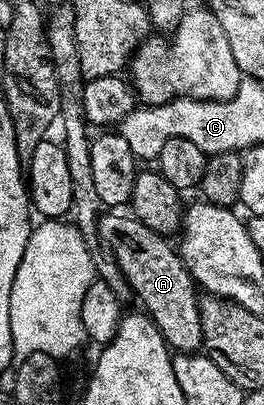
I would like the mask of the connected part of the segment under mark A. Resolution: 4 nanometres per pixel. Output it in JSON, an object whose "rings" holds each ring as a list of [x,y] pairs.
{"rings":[[[119,214],[100,215],[100,238],[112,248],[120,270],[127,278],[130,291],[135,296],[139,295],[139,300],[143,303],[140,304],[142,311],[146,312],[151,321],[159,327],[168,348],[176,353],[199,352],[203,348],[199,313],[201,296],[172,241],[159,232],[149,230],[149,226],[145,226],[130,214],[115,215]]]}

